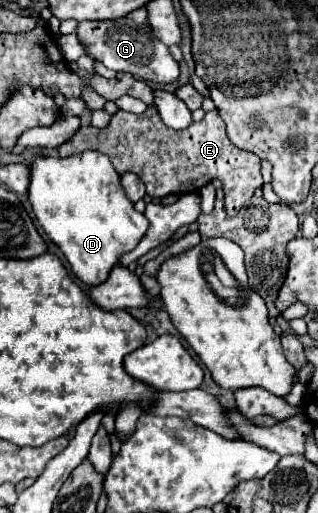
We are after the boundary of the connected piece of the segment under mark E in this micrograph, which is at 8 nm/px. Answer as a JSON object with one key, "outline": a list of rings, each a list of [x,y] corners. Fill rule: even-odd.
{"outline":[[[148,106],[148,110],[142,114],[118,110],[106,128],[78,128],[78,132],[58,148],[60,156],[84,150],[98,150],[102,154],[108,154],[114,170],[120,174],[138,174],[152,198],[198,192],[212,180],[220,180],[228,216],[236,216],[242,204],[254,196],[254,190],[264,184],[260,174],[260,158],[232,144],[218,110],[206,112],[202,122],[192,122],[184,130],[168,128],[152,106]]]}

